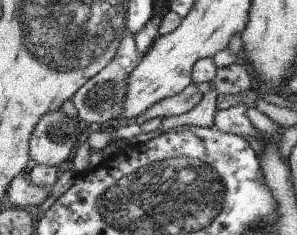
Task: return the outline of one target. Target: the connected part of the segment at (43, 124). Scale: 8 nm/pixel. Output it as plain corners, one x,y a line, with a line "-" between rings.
61,109
50,110
41,115
36,122
34,131
28,140
28,157
36,164
58,167
61,162
69,159
69,155
76,149
83,135
83,125
77,118
67,117

